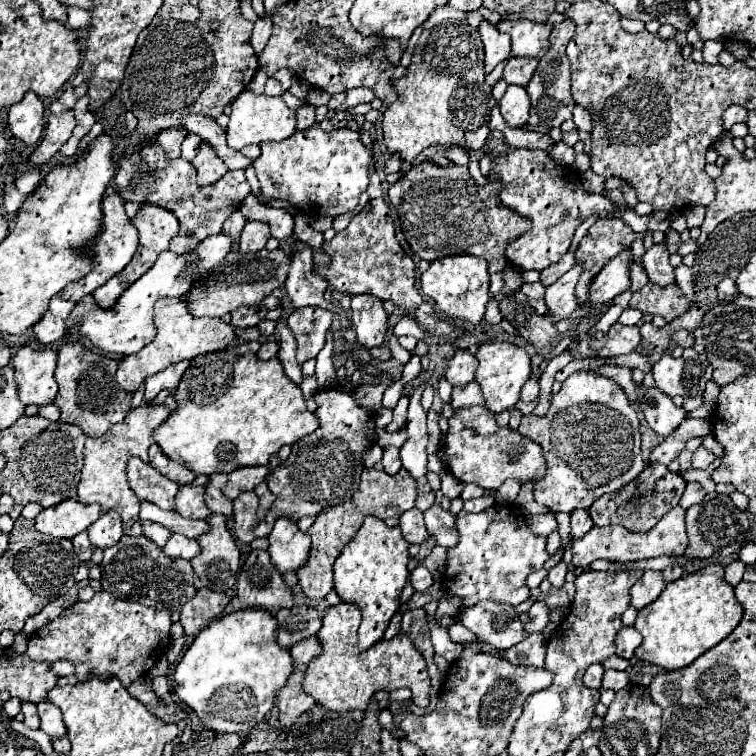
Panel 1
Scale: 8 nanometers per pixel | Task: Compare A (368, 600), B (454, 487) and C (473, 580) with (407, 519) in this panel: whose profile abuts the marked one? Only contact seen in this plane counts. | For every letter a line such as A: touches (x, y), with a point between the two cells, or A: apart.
A: touches (402, 536)
B: apart
C: apart

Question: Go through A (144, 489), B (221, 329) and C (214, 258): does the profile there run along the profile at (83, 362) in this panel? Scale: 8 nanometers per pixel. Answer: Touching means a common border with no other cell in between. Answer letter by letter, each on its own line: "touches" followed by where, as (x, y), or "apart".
A: apart
B: touches (117, 381)
C: touches (113, 355)

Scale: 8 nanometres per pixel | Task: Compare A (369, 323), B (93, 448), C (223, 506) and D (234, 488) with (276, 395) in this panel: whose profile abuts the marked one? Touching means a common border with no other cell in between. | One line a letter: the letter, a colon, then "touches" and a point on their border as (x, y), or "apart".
A: apart
B: touches (158, 426)
C: touches (218, 472)
D: touches (246, 466)

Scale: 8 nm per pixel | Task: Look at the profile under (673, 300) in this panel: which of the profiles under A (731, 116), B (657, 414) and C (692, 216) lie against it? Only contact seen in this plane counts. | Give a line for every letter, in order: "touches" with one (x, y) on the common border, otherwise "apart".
A: apart
B: apart
C: apart

